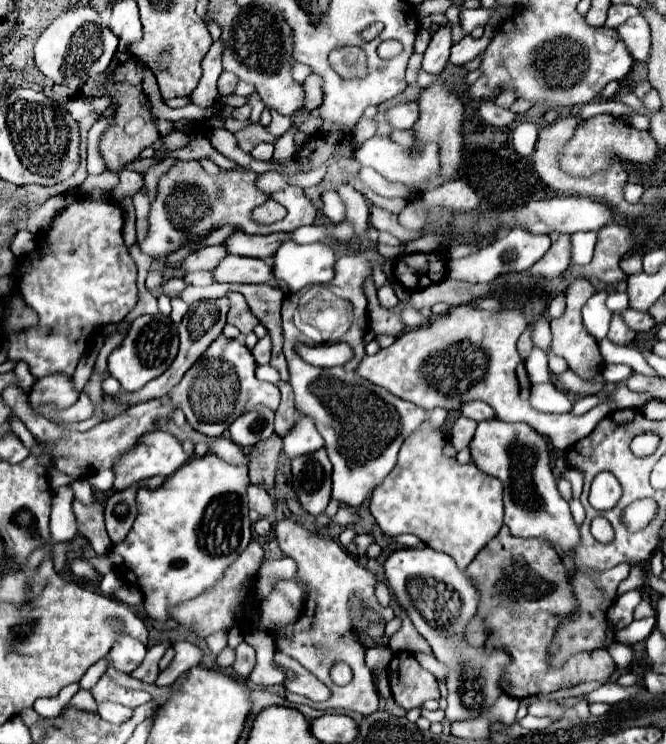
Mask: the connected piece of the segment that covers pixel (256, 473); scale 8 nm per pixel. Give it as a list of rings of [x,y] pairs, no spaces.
[[[272,434],[256,446],[258,454],[250,454],[250,482],[270,492],[274,488],[278,456],[282,452],[282,438],[278,434]]]

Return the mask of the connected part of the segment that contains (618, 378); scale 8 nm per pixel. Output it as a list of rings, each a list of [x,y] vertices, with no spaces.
[[[606,364],[602,370],[602,376],[606,382],[624,382],[632,374],[632,368],[626,364]]]

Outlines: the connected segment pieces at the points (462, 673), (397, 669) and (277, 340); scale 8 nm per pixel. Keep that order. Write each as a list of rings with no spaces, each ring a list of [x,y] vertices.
[[[424,545],[392,552],[384,562],[384,574],[400,606],[432,646],[434,656],[448,666],[446,718],[454,722],[482,716],[484,708],[490,708],[490,704],[496,702],[496,696],[502,694],[498,682],[502,678],[504,664],[508,662],[508,654],[500,650],[474,648],[464,640],[464,628],[474,618],[478,606],[478,592],[476,586],[472,586],[472,580],[456,568],[452,557]]]
[[[410,652],[394,654],[388,666],[388,678],[394,700],[404,710],[418,708],[430,698],[440,698],[438,680],[432,672],[424,670]]]
[[[234,284],[238,292],[246,296],[246,302],[252,314],[268,328],[272,336],[272,360],[270,364],[280,372],[282,380],[288,382],[288,366],[282,354],[282,320],[280,320],[280,306],[284,300],[284,292],[270,284]]]

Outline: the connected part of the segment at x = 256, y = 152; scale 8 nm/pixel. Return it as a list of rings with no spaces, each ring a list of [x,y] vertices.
[[[262,142],[252,150],[252,156],[258,158],[258,160],[270,160],[272,152],[274,152],[274,146],[270,142]]]

